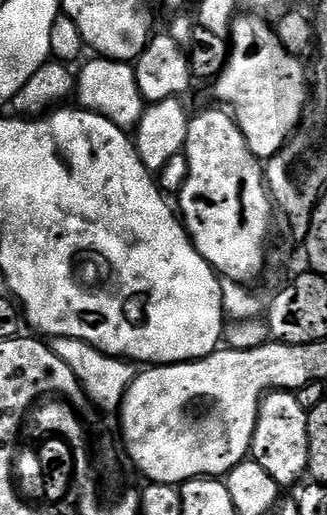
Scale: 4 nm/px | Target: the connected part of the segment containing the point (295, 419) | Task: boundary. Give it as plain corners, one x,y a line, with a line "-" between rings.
274,391
266,393
261,401
261,406
257,412
257,422
255,423
255,435
249,451
252,461
259,463
259,467
263,467
263,471
267,471
267,475
271,475
271,479
275,479
277,485
288,487
288,485
298,484
297,486
300,486
302,484
301,476
304,478
308,474
309,456
311,455
311,447
307,439
308,422
309,410
303,408
299,403
296,392

